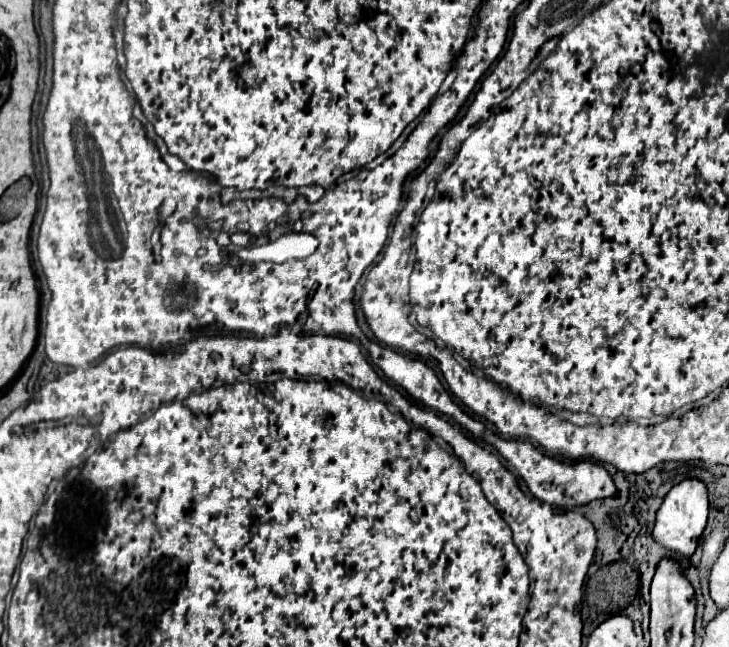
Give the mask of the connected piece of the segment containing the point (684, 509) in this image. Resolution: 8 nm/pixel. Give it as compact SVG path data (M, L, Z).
M684 480L678 486L674 486L658 514L656 514L656 524L652 530L652 538L666 550L678 550L682 556L690 558L698 546L698 540L706 528L706 518L708 518L708 496L706 496L706 486L700 480Z

